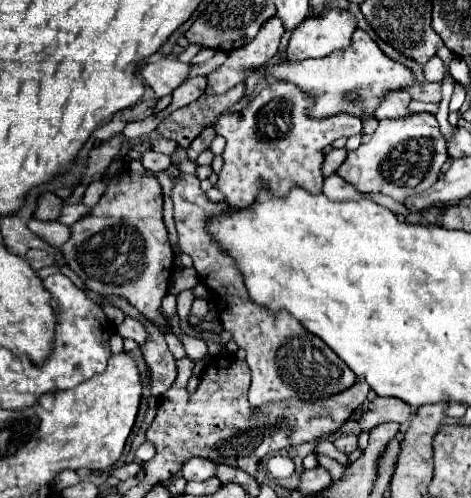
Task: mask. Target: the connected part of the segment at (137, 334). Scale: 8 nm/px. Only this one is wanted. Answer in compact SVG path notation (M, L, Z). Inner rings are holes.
M126 318L118 328L118 334L122 336L122 338L132 338L132 340L136 340L138 344L142 344L144 340L146 340L146 328L142 326L142 322L138 322L138 320L134 320L134 318Z

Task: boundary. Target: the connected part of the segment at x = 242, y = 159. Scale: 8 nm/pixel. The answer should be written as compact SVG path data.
M274 82L240 112L228 112L218 118L214 130L226 138L226 148L216 188L226 196L228 206L244 208L252 204L262 182L268 182L278 196L284 196L292 184L298 184L312 194L322 192L324 148L336 138L360 134L362 120L348 114L336 114L328 120L316 122L306 116L308 108L310 100L300 88L288 82Z

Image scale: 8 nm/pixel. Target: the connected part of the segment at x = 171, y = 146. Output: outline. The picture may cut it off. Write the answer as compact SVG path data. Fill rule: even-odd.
M162 136L154 138L154 140L150 142L150 146L152 146L152 150L162 152L162 154L168 154L168 156L178 148L178 144L176 144L174 140L168 140L168 138L162 138Z

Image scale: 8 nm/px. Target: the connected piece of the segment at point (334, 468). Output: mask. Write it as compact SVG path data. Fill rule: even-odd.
M318 456L318 460L320 460L320 464L330 472L330 476L332 476L332 480L334 482L338 482L340 478L344 478L344 472L346 472L346 464L340 464L340 462L336 462L336 460L332 460L332 458L328 458L328 456Z

